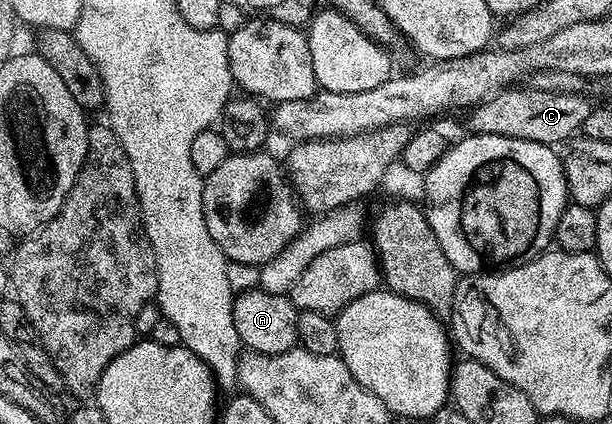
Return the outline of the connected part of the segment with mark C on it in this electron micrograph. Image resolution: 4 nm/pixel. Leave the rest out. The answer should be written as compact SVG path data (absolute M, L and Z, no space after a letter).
M511 86L491 96L469 113L469 131L480 136L496 134L504 138L559 146L581 129L591 107L591 101L586 101L578 92L545 92L529 86Z

